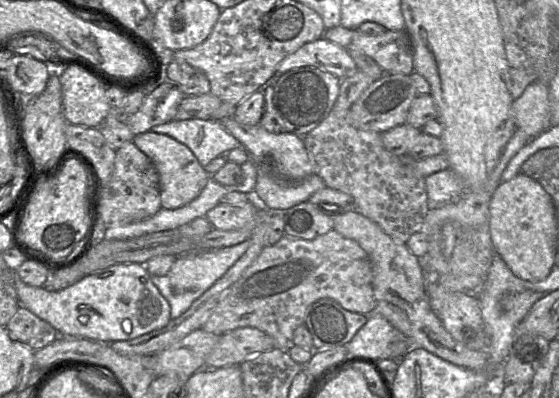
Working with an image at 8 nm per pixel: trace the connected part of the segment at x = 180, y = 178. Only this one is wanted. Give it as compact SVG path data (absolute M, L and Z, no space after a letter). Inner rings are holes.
M147 131L135 135L133 143L154 163L160 178L160 201L164 209L177 209L194 200L206 186L209 175L192 151L174 138Z

